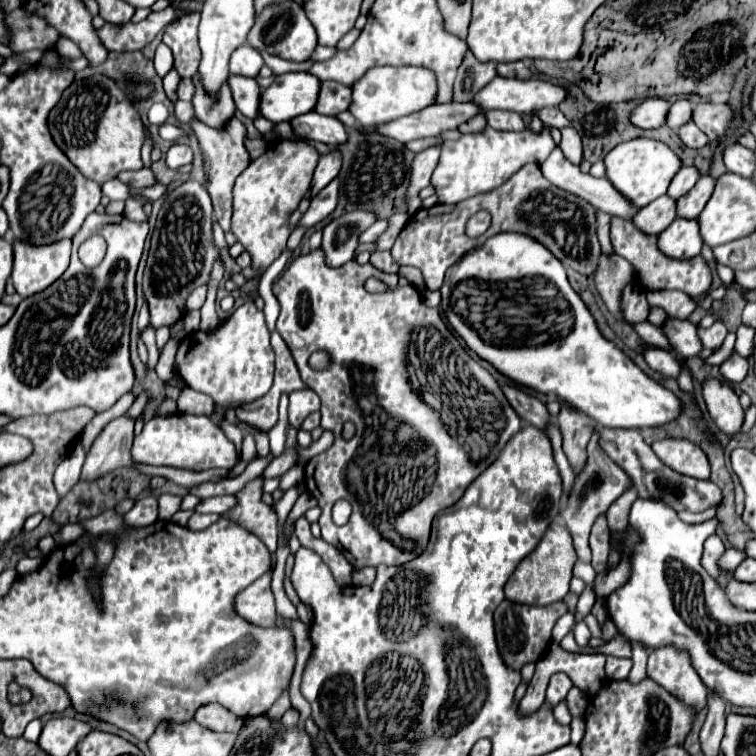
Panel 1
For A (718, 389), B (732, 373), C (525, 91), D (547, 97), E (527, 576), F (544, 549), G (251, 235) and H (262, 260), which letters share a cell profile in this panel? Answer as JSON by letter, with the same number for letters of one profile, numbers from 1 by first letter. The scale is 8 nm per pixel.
{"A":1,"B":2,"C":3,"D":3,"E":4,"F":4,"G":5,"H":5}

